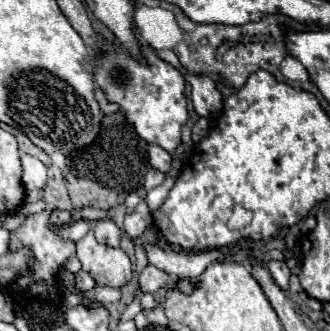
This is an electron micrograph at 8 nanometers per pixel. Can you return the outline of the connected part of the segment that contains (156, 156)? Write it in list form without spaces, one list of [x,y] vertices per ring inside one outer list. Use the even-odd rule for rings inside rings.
[[[152,144],[150,148],[148,148],[148,158],[150,158],[150,164],[156,168],[156,170],[160,170],[160,172],[168,172],[170,170],[170,166],[172,166],[172,156],[164,150],[164,148],[160,148],[160,146],[156,146],[156,144]]]

